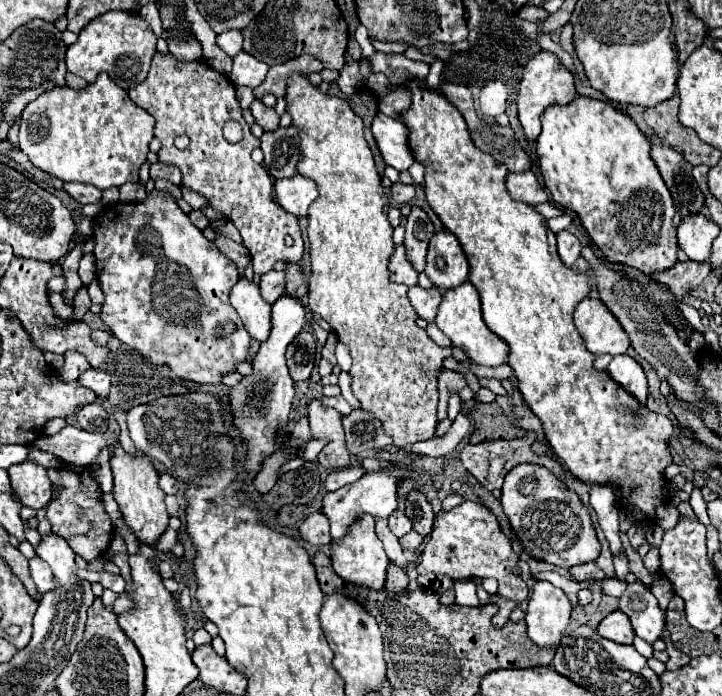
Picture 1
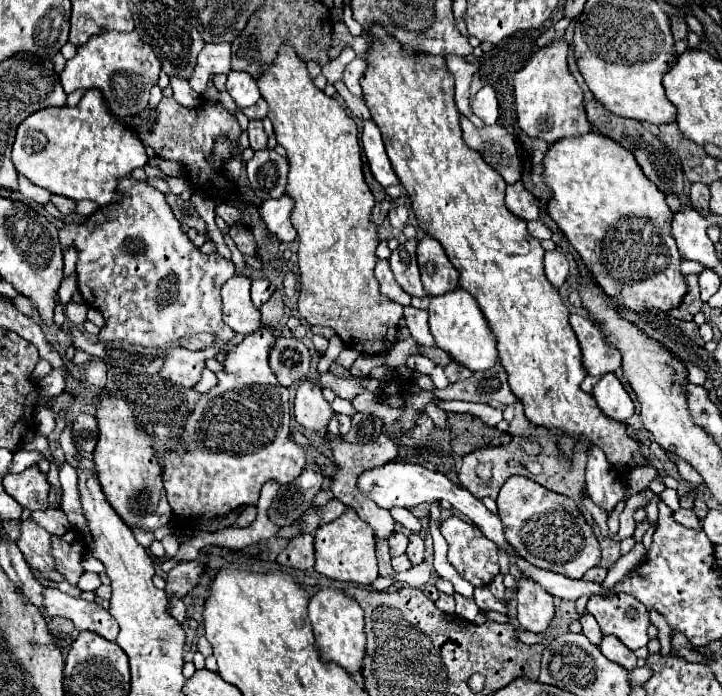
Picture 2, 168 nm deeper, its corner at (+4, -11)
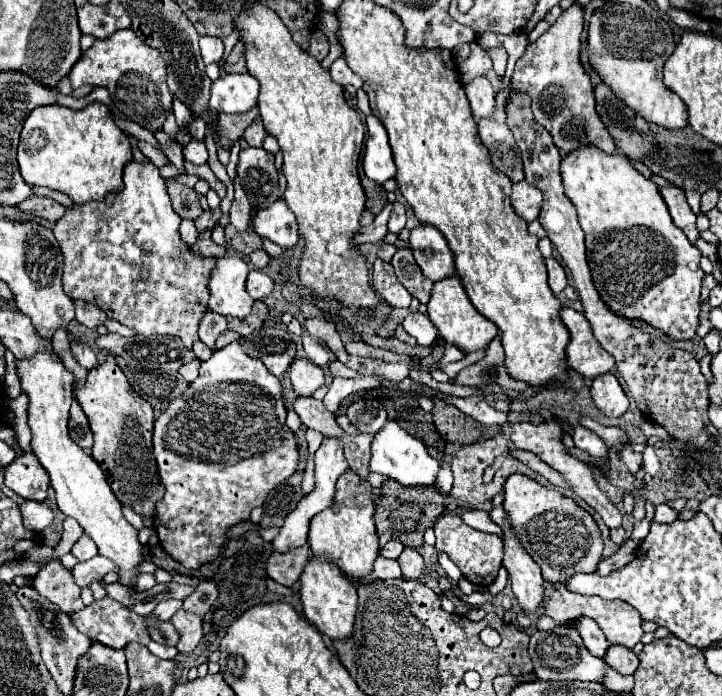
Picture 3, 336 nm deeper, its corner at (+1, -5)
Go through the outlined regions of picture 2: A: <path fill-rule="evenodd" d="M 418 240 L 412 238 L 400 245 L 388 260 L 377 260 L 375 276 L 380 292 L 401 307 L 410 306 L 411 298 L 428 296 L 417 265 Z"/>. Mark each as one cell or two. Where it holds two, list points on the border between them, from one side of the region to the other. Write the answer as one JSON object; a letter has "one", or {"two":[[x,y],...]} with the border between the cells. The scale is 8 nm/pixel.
{"A":{"two":[[388,260],[389,269],[395,281],[411,297]]}}

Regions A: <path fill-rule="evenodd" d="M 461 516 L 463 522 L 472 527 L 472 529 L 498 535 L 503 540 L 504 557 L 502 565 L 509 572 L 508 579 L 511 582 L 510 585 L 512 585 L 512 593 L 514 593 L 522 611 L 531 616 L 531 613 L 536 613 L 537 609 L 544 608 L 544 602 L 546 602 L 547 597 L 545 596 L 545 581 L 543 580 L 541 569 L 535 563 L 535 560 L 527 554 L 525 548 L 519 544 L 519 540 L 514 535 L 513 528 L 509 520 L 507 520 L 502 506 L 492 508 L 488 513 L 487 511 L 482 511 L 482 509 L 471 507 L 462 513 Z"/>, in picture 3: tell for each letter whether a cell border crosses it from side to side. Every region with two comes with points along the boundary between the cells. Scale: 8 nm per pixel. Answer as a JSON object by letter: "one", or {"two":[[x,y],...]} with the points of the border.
{"A":{"two":[[489,512],[490,518],[502,530],[503,540]]}}

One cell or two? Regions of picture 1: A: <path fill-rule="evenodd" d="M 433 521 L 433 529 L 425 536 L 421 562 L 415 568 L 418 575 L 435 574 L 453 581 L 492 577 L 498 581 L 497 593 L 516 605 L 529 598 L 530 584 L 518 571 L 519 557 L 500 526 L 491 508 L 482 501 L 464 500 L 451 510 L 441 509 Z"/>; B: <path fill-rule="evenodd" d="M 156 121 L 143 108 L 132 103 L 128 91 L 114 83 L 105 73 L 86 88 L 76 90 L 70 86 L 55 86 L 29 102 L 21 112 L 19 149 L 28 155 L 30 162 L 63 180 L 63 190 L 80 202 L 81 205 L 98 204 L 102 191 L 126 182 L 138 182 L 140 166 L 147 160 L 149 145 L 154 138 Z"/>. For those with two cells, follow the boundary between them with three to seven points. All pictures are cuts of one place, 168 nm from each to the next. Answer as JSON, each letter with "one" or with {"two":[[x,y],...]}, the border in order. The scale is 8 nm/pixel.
{"A":"one","B":{"two":[[63,183],[67,181],[80,181],[102,190]]}}

